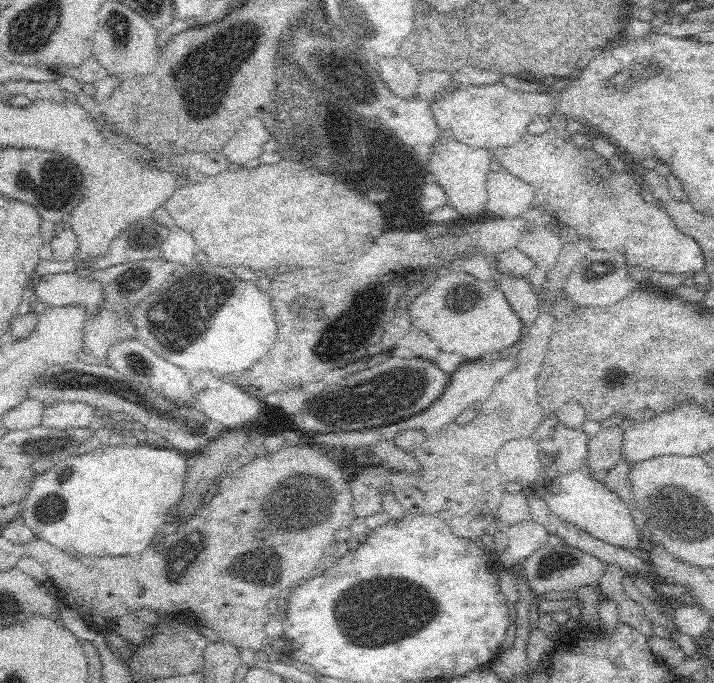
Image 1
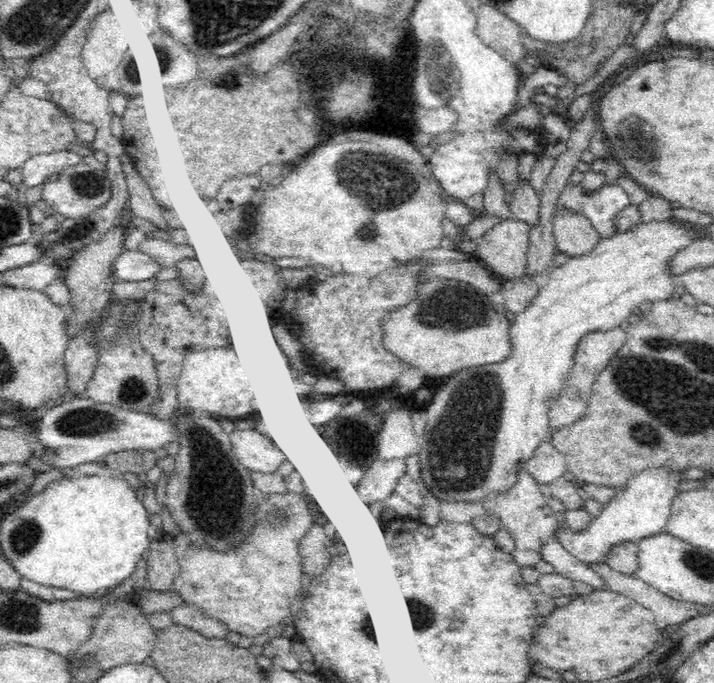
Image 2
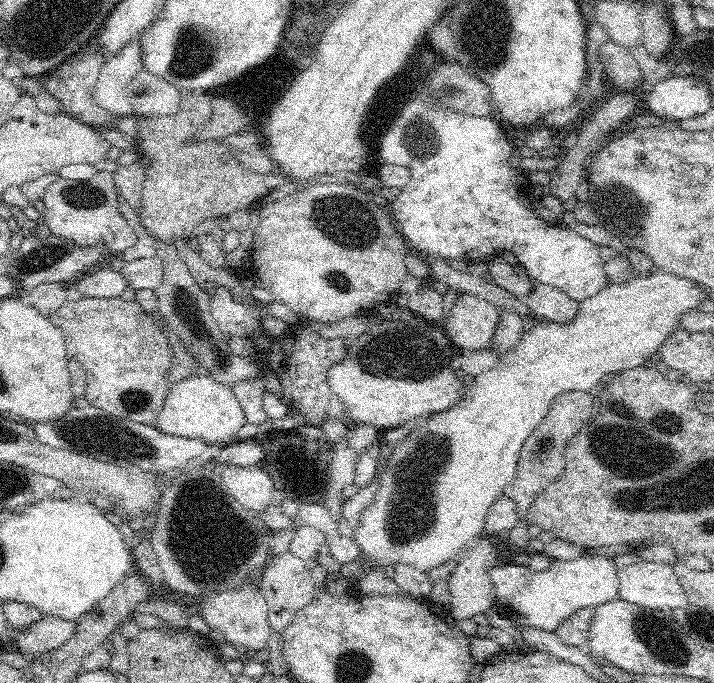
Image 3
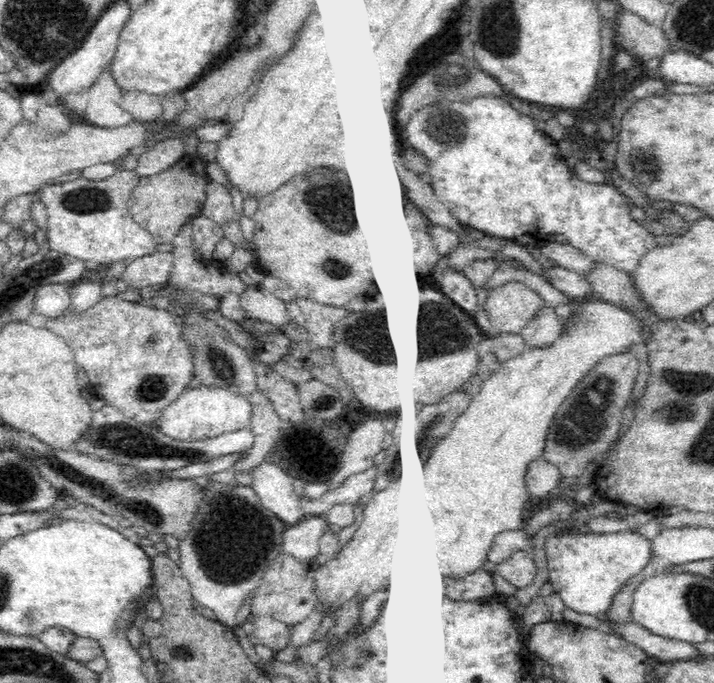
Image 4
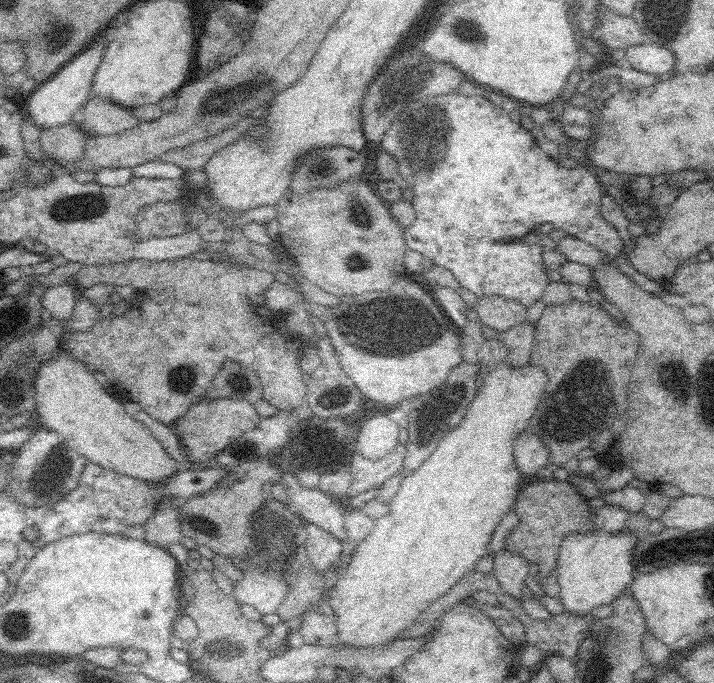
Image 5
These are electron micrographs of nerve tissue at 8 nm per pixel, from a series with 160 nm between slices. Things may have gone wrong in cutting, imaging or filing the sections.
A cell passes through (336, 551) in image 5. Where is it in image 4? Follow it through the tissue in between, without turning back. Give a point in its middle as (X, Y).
(303, 538)

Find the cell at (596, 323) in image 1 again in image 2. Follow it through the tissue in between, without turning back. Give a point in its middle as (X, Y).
(676, 394)

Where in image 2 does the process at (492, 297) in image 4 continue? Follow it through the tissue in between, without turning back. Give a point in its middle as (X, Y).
(505, 249)

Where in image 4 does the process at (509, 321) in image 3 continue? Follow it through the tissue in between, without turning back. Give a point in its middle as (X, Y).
(542, 328)

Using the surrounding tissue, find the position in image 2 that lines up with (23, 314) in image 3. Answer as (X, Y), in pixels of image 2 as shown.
(33, 316)

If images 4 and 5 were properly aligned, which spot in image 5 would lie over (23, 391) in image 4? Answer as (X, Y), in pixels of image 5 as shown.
(51, 388)

